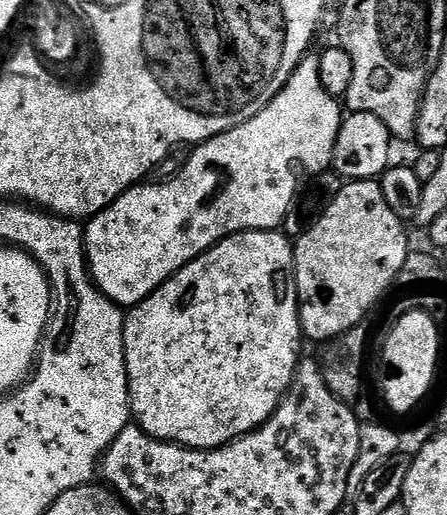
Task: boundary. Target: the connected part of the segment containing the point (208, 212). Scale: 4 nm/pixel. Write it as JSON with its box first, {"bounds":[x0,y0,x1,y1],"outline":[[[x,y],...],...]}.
{"bounds":[85,53,344,309],"outline":[[[314,53],[307,54],[302,64],[292,73],[292,77],[284,85],[284,89],[256,117],[244,121],[244,125],[236,125],[230,131],[220,133],[212,137],[207,143],[199,143],[193,148],[188,163],[184,169],[174,179],[166,183],[152,184],[143,181],[137,187],[130,187],[108,209],[104,209],[99,215],[85,224],[86,232],[86,264],[90,267],[90,275],[94,279],[94,286],[99,291],[104,292],[107,297],[118,304],[123,309],[129,309],[136,306],[140,301],[144,301],[164,281],[168,281],[177,271],[184,269],[196,257],[200,257],[210,247],[214,247],[220,240],[227,239],[230,235],[235,235],[241,231],[276,231],[286,222],[288,209],[293,205],[295,199],[300,194],[298,188],[298,170],[303,167],[310,175],[318,175],[321,171],[329,172],[334,162],[334,150],[336,149],[336,137],[340,133],[340,125],[344,118],[344,107],[339,100],[334,99],[320,85],[320,65],[318,64],[318,55]]]}

